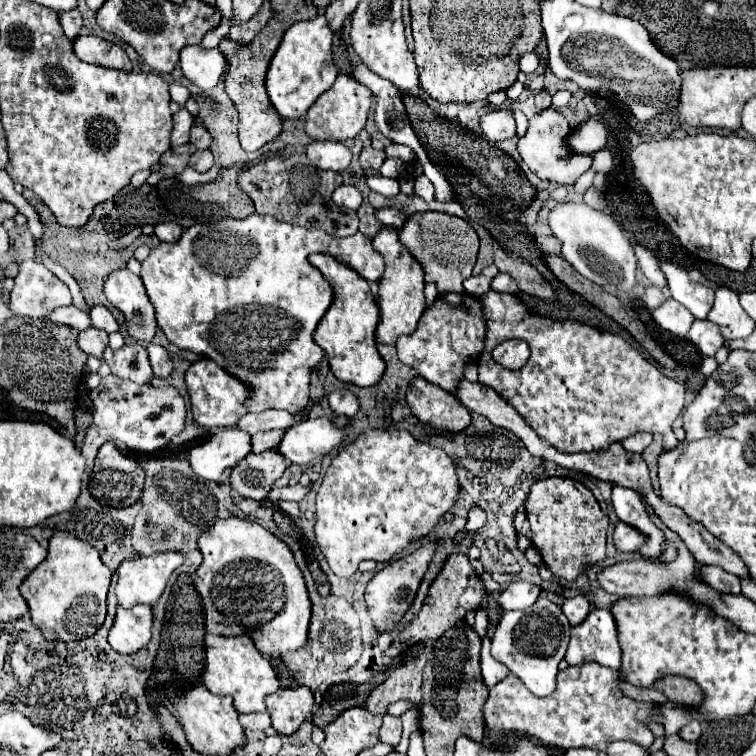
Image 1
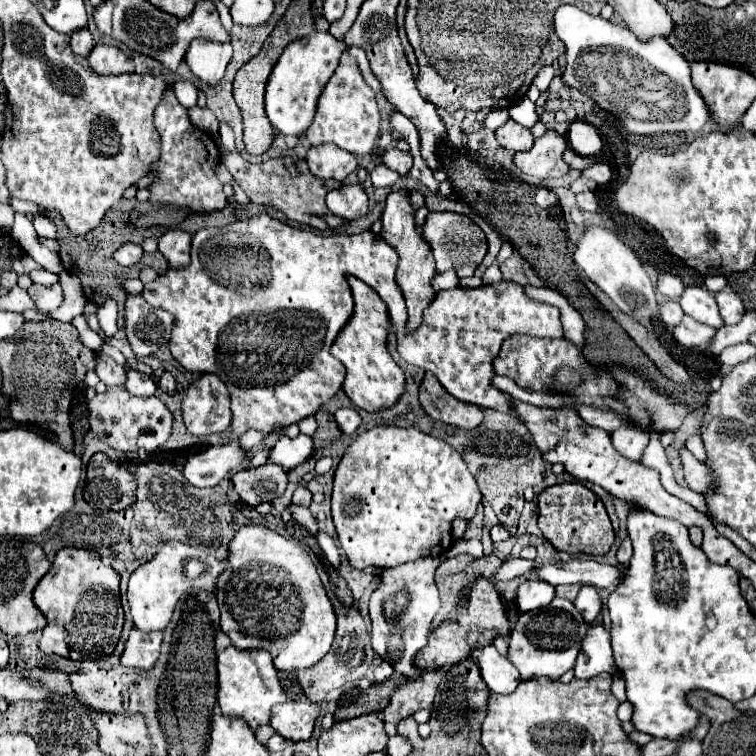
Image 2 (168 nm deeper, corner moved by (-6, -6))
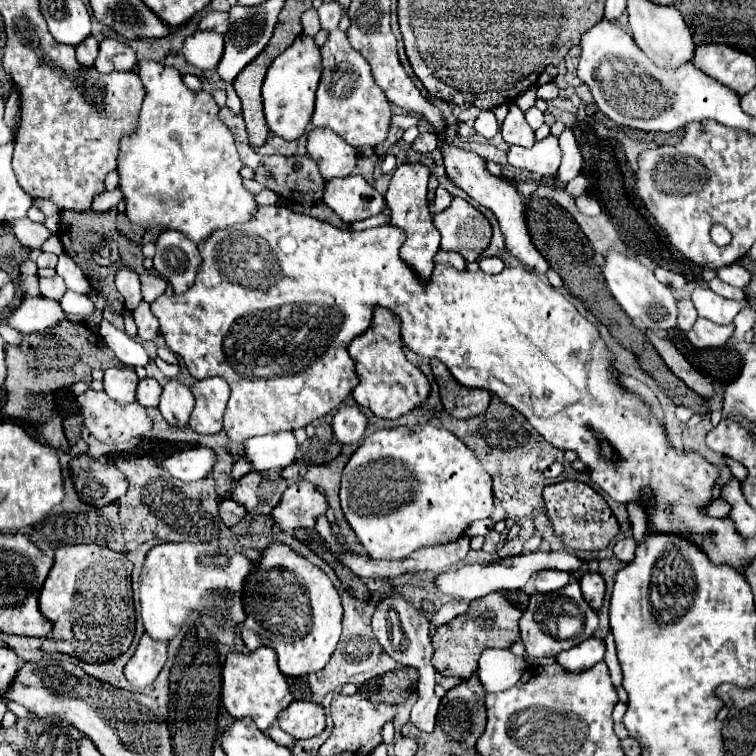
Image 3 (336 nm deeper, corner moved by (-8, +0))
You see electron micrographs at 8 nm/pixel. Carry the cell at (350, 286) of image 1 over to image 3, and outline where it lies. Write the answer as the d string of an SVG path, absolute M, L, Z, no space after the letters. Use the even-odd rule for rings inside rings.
M374 306L370 328L356 336L352 344L348 344L348 354L356 364L358 376L358 384L354 386L352 396L360 406L370 408L378 418L400 418L428 398L430 382L420 372L420 368L406 360L400 340L400 318L392 310Z

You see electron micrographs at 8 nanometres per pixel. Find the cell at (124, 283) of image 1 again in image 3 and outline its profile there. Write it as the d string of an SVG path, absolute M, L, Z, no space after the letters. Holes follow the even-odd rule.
M140 302L138 308L132 312L134 316L134 322L138 326L138 336L142 340L154 340L160 336L160 322L156 320L156 316L152 314L150 310L150 304L148 302Z

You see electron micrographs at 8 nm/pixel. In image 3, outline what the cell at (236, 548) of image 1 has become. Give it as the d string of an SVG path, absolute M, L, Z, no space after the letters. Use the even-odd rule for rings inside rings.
M274 542L268 546L262 554L260 560L256 562L256 568L252 574L244 580L244 594L242 594L242 604L246 612L246 620L240 624L240 636L248 650L256 650L260 646L270 646L278 654L278 666L282 674L286 676L306 676L310 672L320 670L332 656L340 632L342 632L342 602L340 596L326 576L324 570L314 566L310 560L306 560L302 554L292 550L290 546L282 542Z

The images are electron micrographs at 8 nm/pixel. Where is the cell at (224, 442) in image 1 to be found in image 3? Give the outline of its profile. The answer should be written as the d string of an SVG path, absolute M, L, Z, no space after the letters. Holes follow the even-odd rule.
M196 446L172 454L162 462L162 468L182 482L194 482L194 480L208 478L212 474L212 468L216 466L216 460L218 458L212 448Z

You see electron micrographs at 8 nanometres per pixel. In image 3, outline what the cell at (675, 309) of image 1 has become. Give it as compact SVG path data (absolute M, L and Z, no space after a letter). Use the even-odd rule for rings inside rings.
M698 318L696 324L692 326L692 330L686 332L686 336L696 348L718 348L728 342L732 332L734 332L732 324L720 326L706 318Z

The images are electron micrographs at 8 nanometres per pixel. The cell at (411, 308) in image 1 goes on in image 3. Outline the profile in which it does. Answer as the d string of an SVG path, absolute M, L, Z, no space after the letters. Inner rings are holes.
M400 164L390 180L388 192L384 194L386 206L390 210L390 224L406 232L406 242L400 248L400 258L416 272L418 280L426 284L432 276L434 256L440 248L440 232L432 224L432 214L428 212L428 176L430 170L422 164Z

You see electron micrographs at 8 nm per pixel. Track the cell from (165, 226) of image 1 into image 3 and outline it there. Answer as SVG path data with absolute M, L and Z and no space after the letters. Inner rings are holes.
M166 230L156 242L154 268L156 272L174 286L174 292L180 294L188 290L200 266L200 252L192 240L188 240L178 230Z

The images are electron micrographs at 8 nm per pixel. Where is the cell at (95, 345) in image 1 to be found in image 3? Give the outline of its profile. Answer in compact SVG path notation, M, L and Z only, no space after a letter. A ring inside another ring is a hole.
M108 368L104 370L104 392L118 404L130 404L136 400L138 376L130 368Z

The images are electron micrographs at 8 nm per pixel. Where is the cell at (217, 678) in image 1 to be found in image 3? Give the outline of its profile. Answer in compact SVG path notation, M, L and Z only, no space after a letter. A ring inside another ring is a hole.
M258 648L250 654L230 652L226 656L222 670L222 706L232 718L250 716L260 730L266 730L290 702L292 694L276 664L276 652L272 652L272 648Z

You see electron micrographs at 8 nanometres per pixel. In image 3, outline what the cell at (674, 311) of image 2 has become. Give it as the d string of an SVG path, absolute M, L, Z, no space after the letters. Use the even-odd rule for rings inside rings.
M690 298L678 300L678 328L686 332L688 328L692 328L696 318L698 318L698 314L696 314L696 308L694 308L692 300Z

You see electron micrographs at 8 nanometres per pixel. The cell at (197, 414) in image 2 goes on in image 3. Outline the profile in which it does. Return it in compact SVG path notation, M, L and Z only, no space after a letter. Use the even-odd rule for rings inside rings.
M220 378L198 380L190 386L196 404L190 414L190 428L198 434L216 434L222 430L222 416L230 396L228 384Z

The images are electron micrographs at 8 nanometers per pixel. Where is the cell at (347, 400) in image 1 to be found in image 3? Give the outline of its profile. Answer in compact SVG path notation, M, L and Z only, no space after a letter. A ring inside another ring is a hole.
M340 406L332 416L332 430L338 442L350 444L362 438L366 430L366 416L358 406Z

